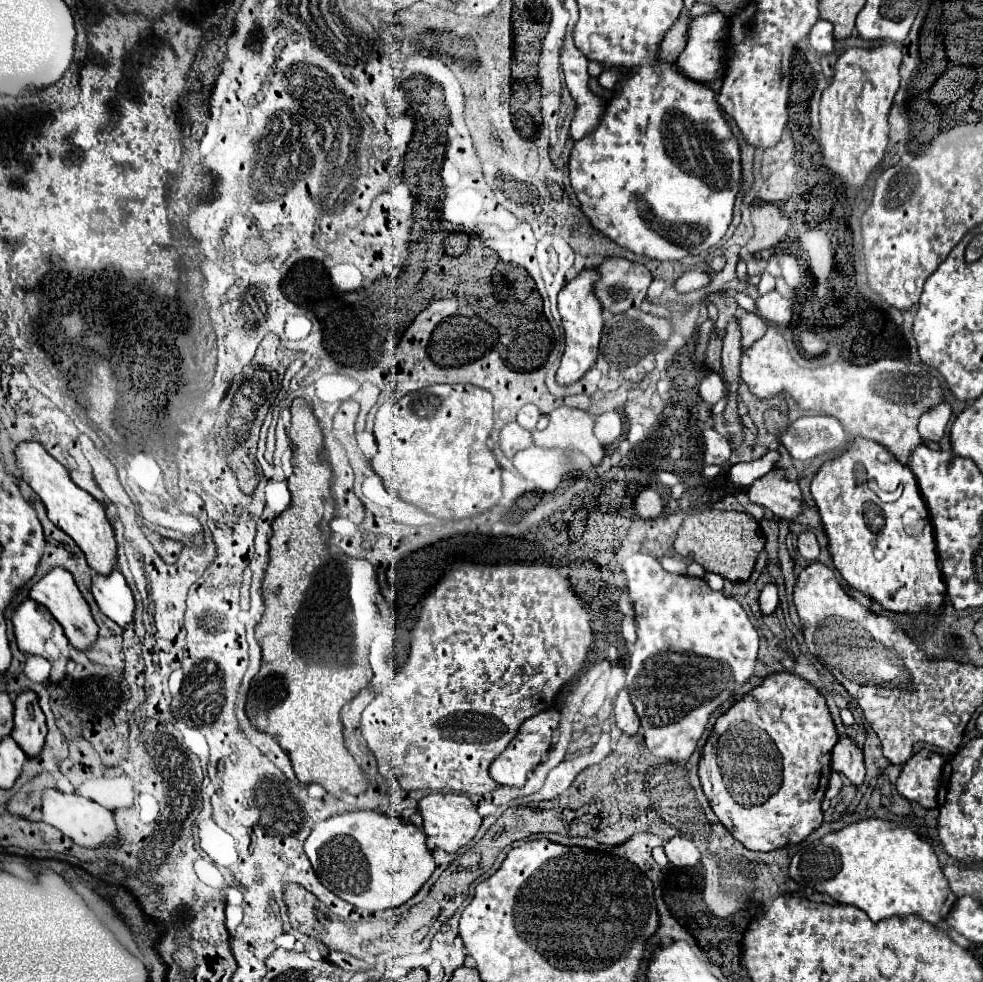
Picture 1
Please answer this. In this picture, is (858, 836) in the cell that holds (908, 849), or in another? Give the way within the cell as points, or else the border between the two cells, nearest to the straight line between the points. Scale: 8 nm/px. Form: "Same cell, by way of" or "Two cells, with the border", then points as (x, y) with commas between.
Same cell, by way of (882, 854)

